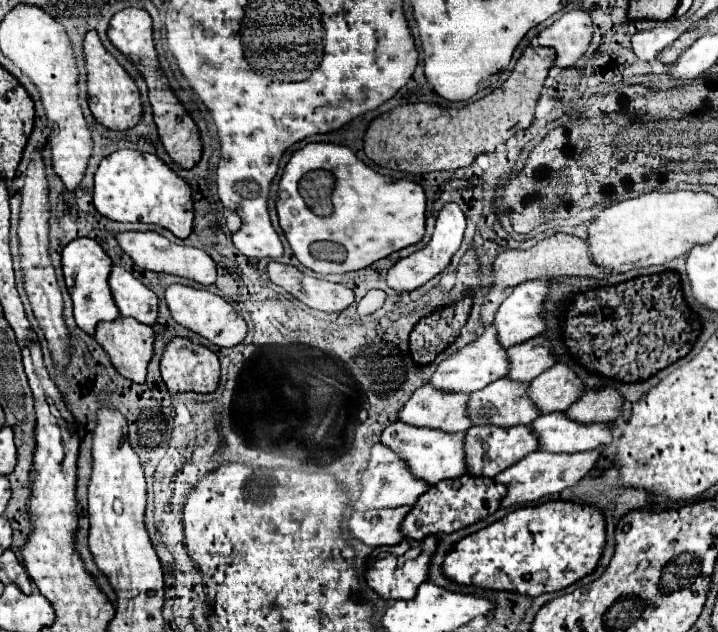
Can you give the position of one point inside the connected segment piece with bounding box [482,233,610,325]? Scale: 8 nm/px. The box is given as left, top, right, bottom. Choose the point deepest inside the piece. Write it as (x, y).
(560, 254)

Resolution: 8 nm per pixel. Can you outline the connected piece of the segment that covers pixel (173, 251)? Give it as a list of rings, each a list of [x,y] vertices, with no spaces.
[[[126,231],[126,233],[118,233],[116,241],[122,247],[122,251],[142,269],[180,275],[180,277],[192,279],[192,281],[202,283],[202,285],[212,285],[216,281],[216,263],[202,249],[170,243],[166,237],[162,237],[162,235],[154,233],[154,231]]]

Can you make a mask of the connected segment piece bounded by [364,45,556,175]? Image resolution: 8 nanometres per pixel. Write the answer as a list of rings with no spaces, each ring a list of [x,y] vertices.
[[[528,45],[520,59],[516,61],[514,71],[506,79],[506,83],[498,89],[494,89],[490,95],[462,107],[462,109],[448,109],[448,107],[438,107],[434,103],[408,103],[400,105],[380,117],[376,117],[366,135],[364,135],[364,153],[368,155],[370,161],[374,161],[380,167],[390,167],[396,171],[412,173],[412,175],[422,175],[422,173],[432,173],[432,171],[454,171],[472,165],[472,161],[480,153],[494,151],[496,145],[506,143],[510,137],[514,137],[518,131],[524,131],[530,127],[534,121],[534,107],[540,97],[544,79],[548,75],[548,69],[554,65],[554,51],[550,47],[532,47]]]

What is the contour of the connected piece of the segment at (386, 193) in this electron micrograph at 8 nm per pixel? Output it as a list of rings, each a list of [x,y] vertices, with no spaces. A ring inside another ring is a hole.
[[[308,143],[290,157],[282,173],[276,211],[280,217],[280,227],[296,259],[304,267],[328,275],[364,269],[402,247],[418,243],[424,235],[426,197],[418,183],[406,179],[392,181],[376,173],[348,147],[332,143]],[[312,169],[326,169],[336,175],[336,187],[332,193],[334,213],[330,217],[314,215],[298,193],[298,181],[302,179],[302,173]],[[312,243],[320,247],[310,249]]]

